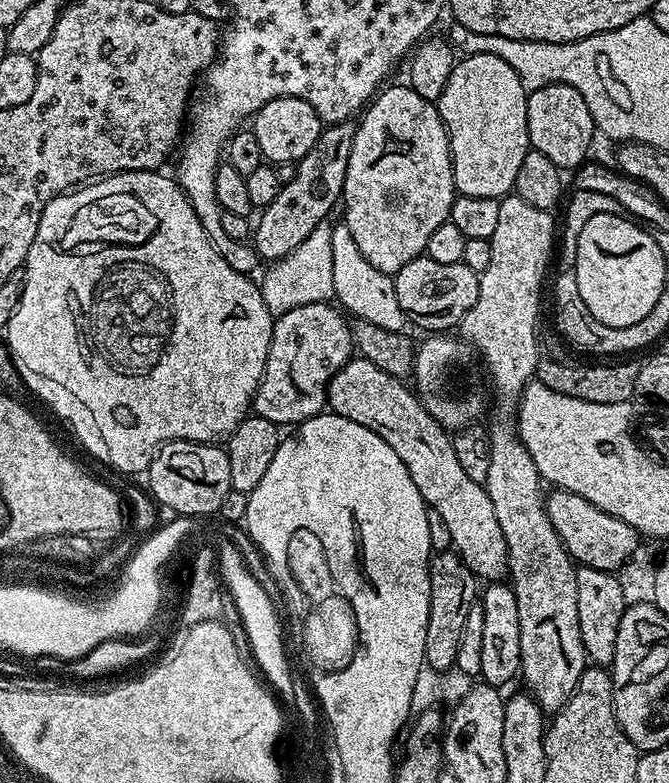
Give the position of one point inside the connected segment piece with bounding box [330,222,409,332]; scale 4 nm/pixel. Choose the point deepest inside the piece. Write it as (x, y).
(363, 292)

